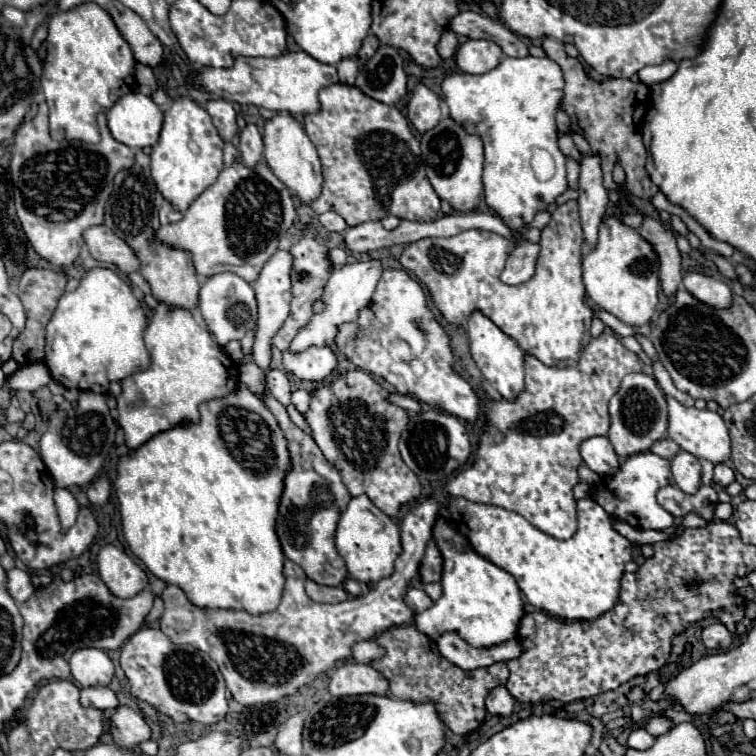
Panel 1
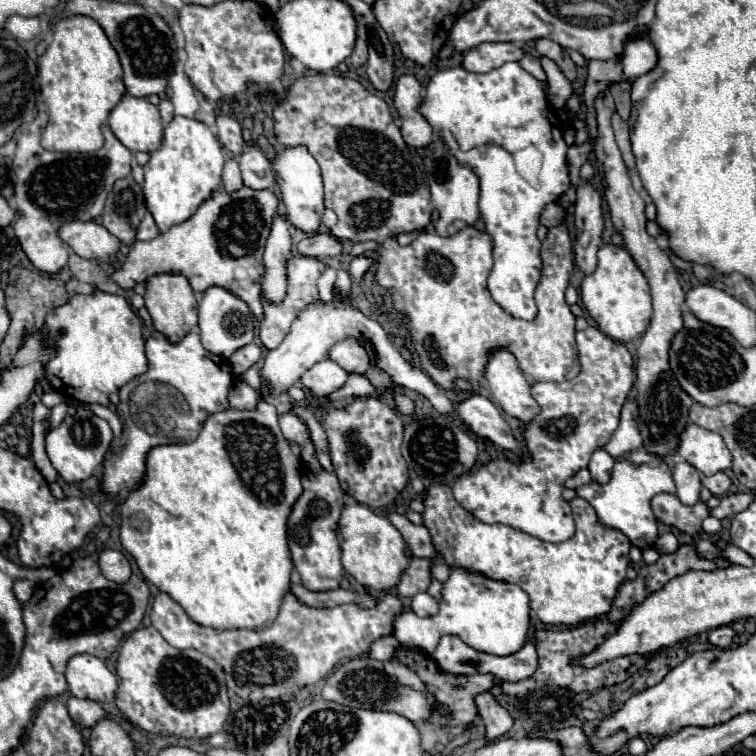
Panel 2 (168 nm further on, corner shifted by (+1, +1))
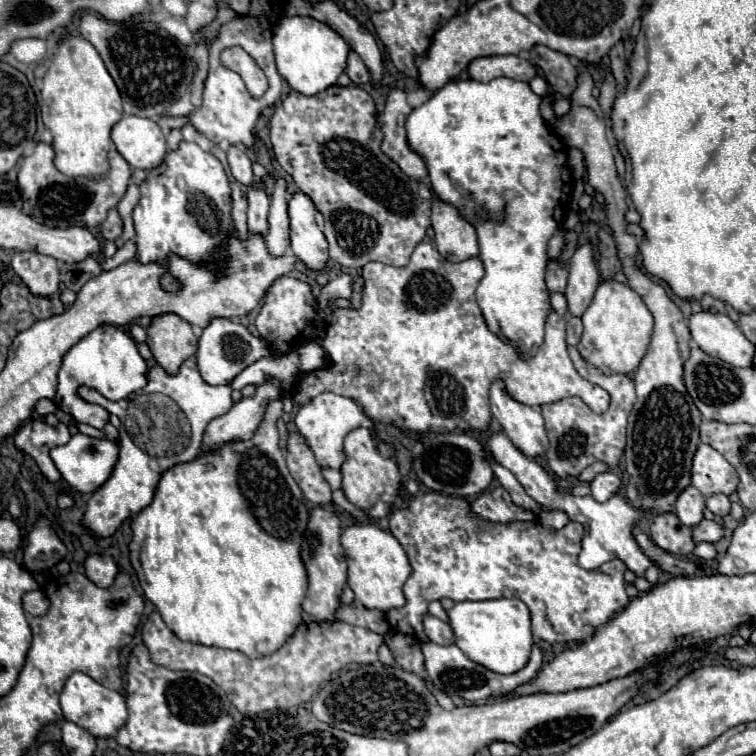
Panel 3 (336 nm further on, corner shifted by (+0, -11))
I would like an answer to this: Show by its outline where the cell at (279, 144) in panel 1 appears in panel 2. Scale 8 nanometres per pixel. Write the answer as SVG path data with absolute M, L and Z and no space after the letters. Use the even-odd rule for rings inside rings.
M304 146L282 148L280 152L276 152L272 160L272 170L276 172L276 182L282 190L282 202L286 204L288 220L304 232L316 232L320 226L320 218L324 214L322 174L320 174L320 166L316 164L316 158Z

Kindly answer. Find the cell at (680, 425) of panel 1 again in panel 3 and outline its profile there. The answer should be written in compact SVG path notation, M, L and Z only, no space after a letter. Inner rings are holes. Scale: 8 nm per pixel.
M699 444L697 454L693 458L693 470L691 470L691 484L703 494L733 494L739 484L739 476L735 468L711 446Z

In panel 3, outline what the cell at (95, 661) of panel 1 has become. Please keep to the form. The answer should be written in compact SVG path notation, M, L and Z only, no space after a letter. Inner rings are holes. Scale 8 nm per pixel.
M75 672L61 696L59 696L59 702L61 702L61 710L63 710L63 716L65 720L85 728L91 736L95 738L109 738L109 736L115 736L117 730L125 724L127 720L127 704L125 704L125 698L115 692L115 690L109 690L101 684L97 684L93 678L89 678L87 674L81 674L81 672Z

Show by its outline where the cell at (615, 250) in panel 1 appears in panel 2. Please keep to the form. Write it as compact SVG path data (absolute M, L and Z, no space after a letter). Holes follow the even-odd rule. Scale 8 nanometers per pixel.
M612 242L602 244L598 250L598 268L584 276L580 286L580 296L586 312L592 320L596 320L600 332L606 336L628 342L642 336L650 324L652 316L652 296L646 276L636 268L636 262L632 256L628 256L628 250L624 246L616 246Z

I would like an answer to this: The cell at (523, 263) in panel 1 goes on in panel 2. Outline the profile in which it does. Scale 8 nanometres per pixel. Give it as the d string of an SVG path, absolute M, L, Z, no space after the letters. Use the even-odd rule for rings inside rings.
M508 62L486 74L474 74L464 68L448 68L432 76L426 88L426 100L420 106L420 112L432 124L434 132L440 134L448 128L456 136L460 148L472 148L472 156L476 156L476 164L468 166L480 178L480 214L484 218L486 232L496 236L494 268L488 278L488 290L508 314L524 320L532 320L536 316L534 290L542 268L540 240L537 237L540 212L546 204L556 202L558 196L570 187L568 162L564 162L568 144L558 130L554 110L548 106L544 86L546 82L528 74L518 62Z

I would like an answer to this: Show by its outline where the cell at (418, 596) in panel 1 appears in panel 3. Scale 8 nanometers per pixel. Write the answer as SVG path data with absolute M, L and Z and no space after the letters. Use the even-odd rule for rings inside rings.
M427 614L423 624L425 624L425 634L427 634L427 638L431 642L435 642L435 644L453 644L455 642L451 626L445 624L445 622L441 622L439 618Z

